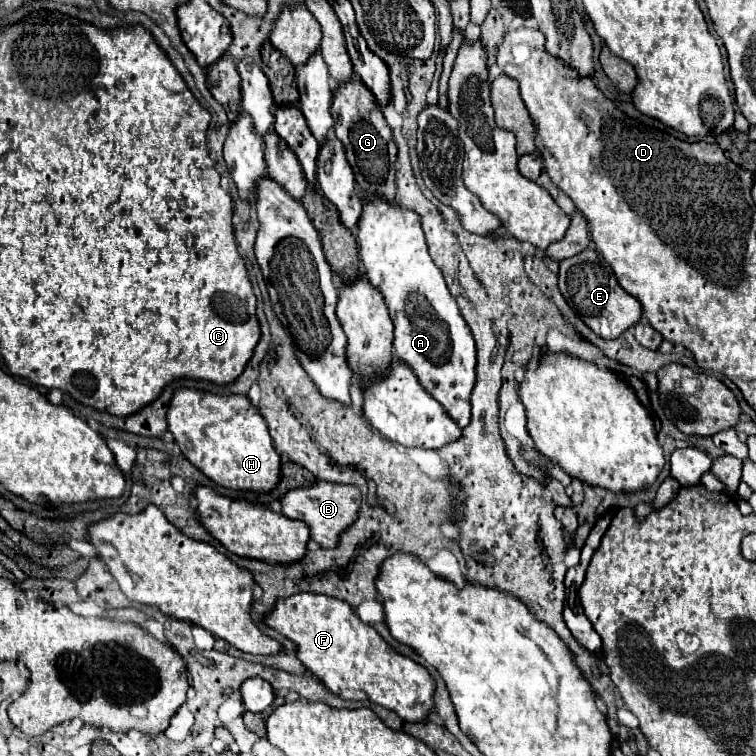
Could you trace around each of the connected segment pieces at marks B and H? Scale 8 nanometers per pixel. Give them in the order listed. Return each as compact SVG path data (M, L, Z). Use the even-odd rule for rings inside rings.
M315 480L313 486L303 486L303 488L295 488L289 490L283 498L281 498L281 512L287 518L293 520L303 520L309 530L311 530L311 540L315 540L317 544L321 544L323 548L333 548L337 544L339 534L355 522L357 518L357 510L361 504L361 492L357 486L349 486L349 484L333 484L333 482L325 482L325 480Z
M177 388L167 408L167 428L185 458L225 488L269 492L279 482L279 454L273 448L269 426L247 396Z

